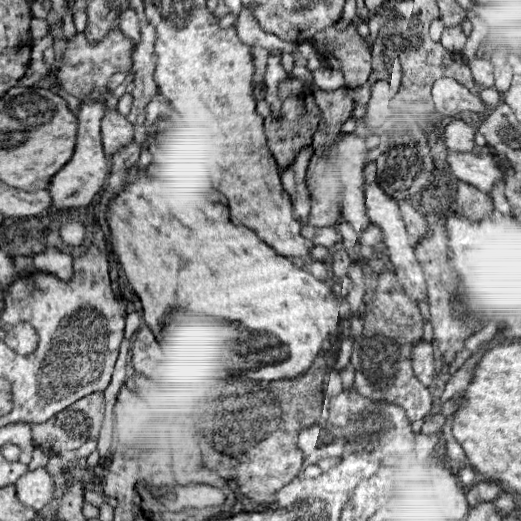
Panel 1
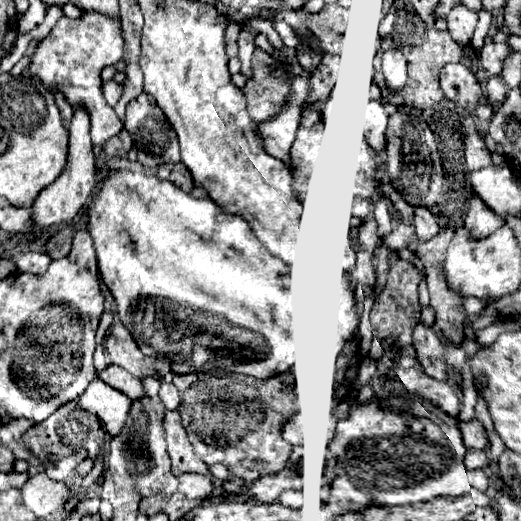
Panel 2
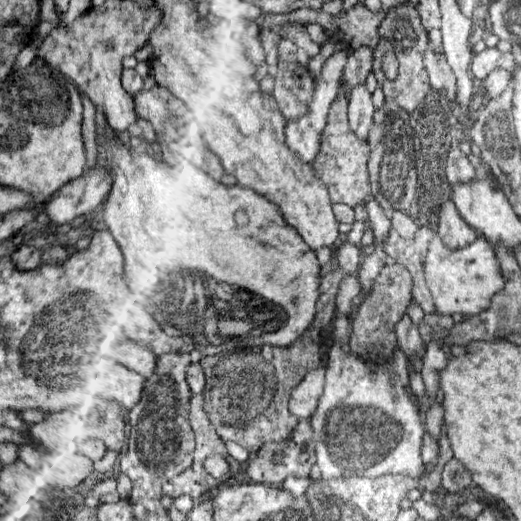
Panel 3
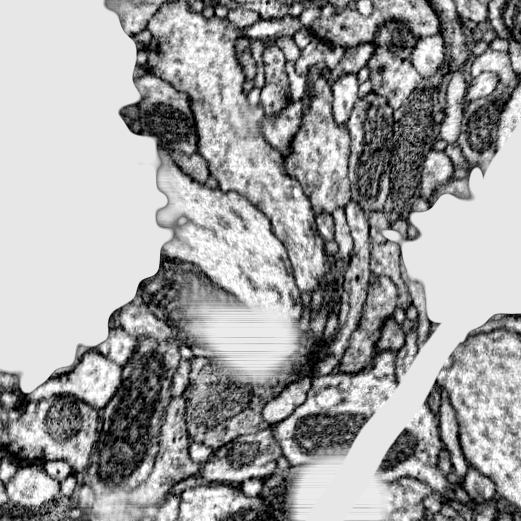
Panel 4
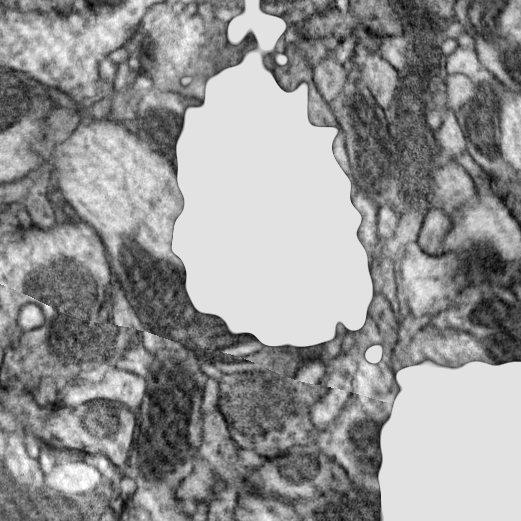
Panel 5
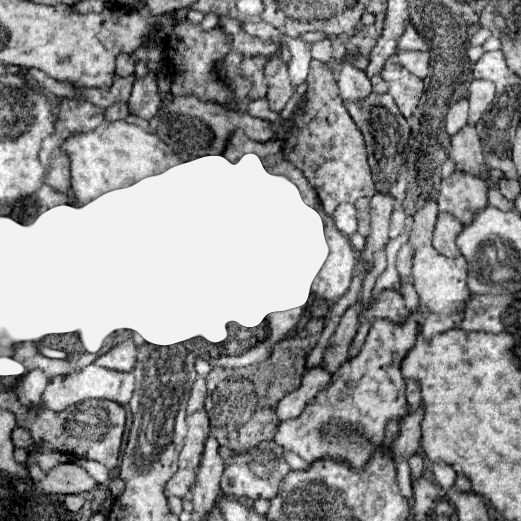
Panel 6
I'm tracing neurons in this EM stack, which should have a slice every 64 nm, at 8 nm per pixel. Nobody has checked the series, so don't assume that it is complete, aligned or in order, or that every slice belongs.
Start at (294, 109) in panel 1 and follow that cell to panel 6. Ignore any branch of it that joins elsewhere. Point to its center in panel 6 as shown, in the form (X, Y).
(281, 89)

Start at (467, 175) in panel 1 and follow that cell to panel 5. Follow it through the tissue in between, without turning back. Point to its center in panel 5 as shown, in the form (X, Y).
(491, 249)

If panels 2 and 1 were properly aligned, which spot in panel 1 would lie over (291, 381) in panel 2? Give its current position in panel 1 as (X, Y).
(304, 383)

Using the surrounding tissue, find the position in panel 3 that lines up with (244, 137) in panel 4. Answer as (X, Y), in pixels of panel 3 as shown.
(258, 132)

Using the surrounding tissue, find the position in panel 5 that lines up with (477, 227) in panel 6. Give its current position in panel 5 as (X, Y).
(464, 225)

